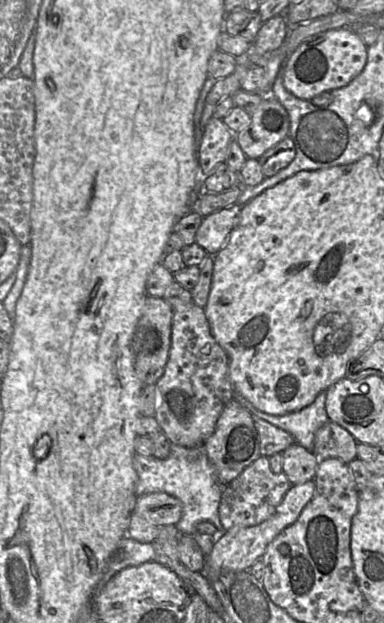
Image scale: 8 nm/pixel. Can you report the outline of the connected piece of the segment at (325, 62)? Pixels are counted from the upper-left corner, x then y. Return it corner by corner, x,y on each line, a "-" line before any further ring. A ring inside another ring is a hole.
339,28
313,36
289,55
283,66
283,83
294,96
311,100
314,97
348,85
364,69
368,47
355,28

